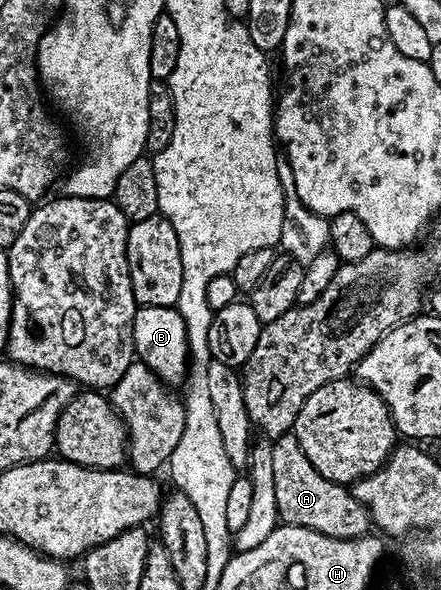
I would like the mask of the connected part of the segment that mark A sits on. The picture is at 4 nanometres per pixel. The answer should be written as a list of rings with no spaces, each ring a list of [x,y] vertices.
[[[288,432],[272,444],[272,472],[276,479],[278,516],[285,524],[308,527],[336,539],[364,537],[371,532],[370,512],[345,485],[324,479],[304,455],[300,443]]]

